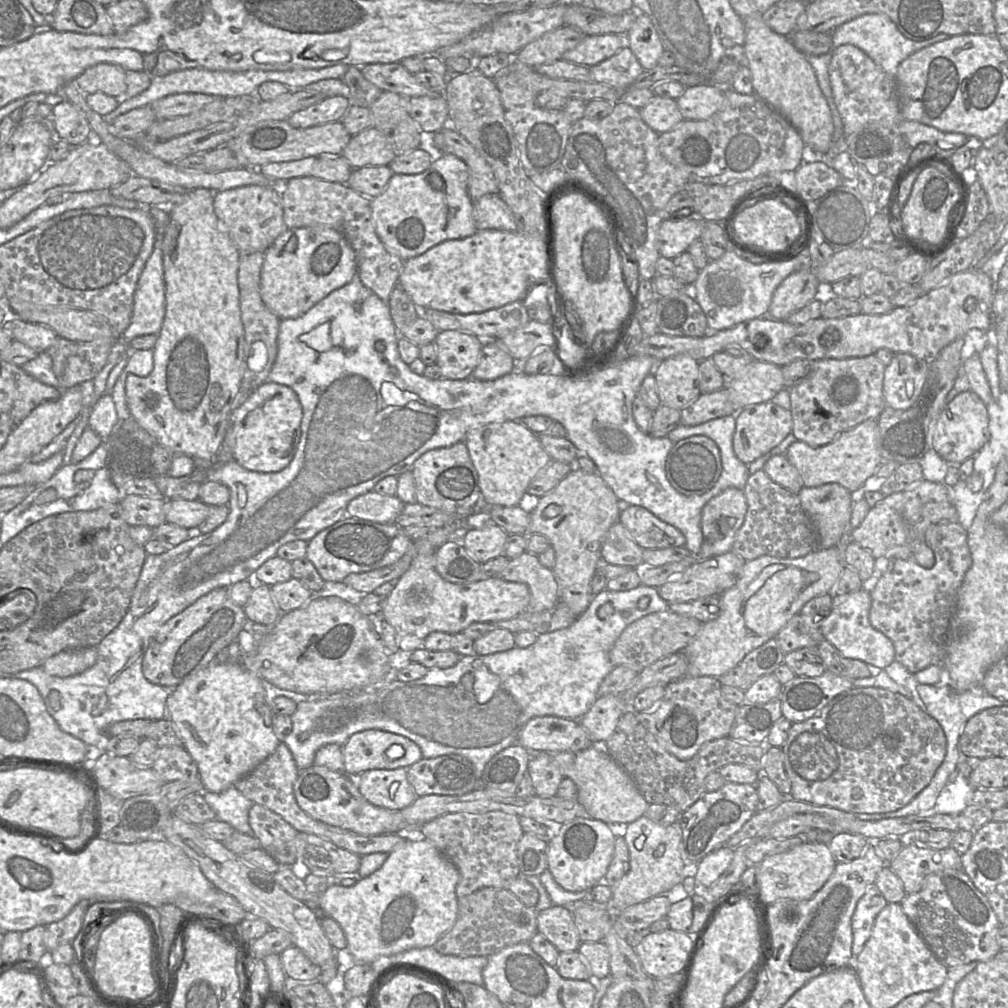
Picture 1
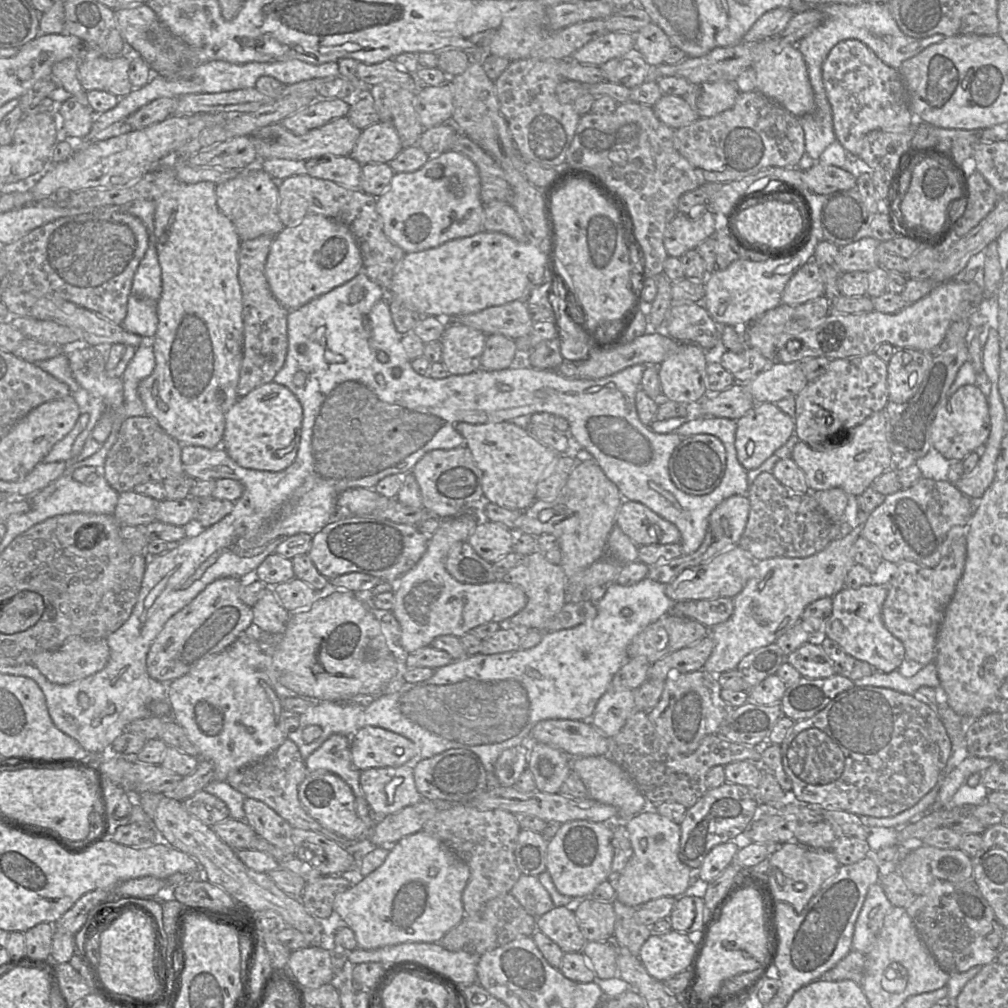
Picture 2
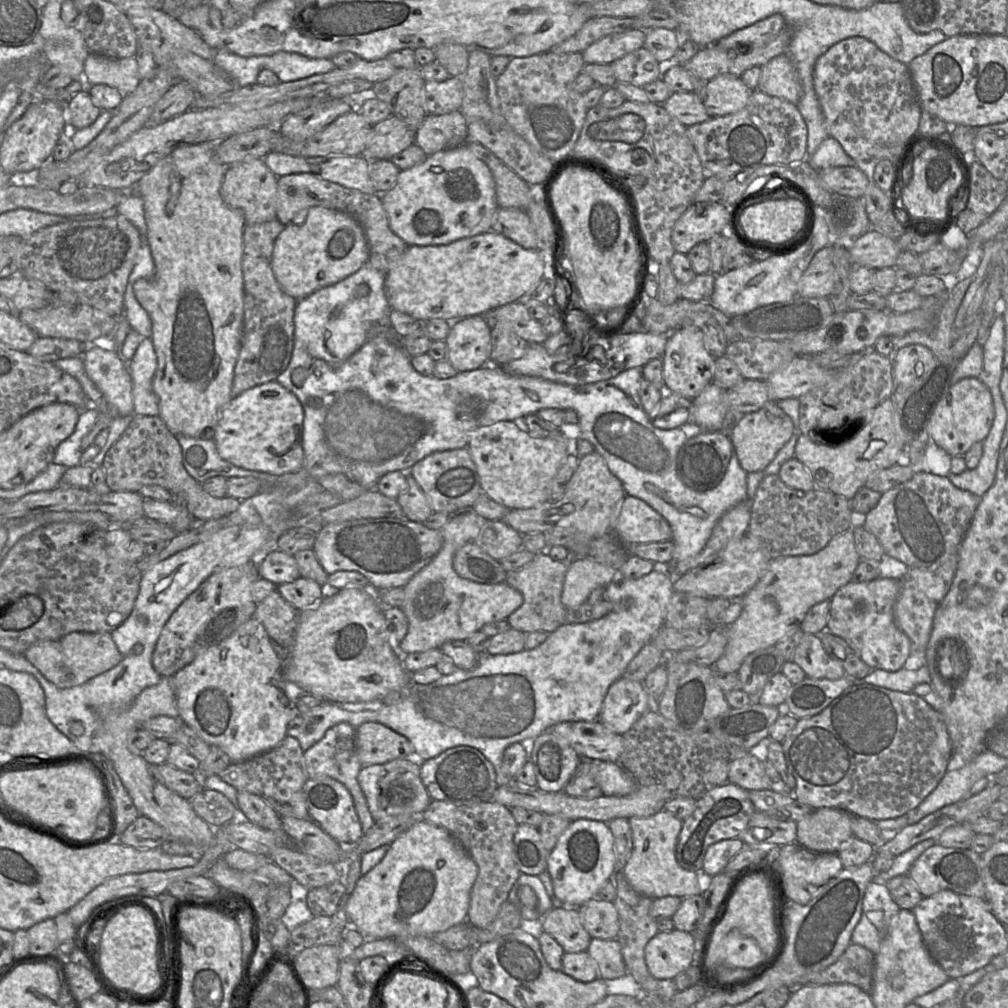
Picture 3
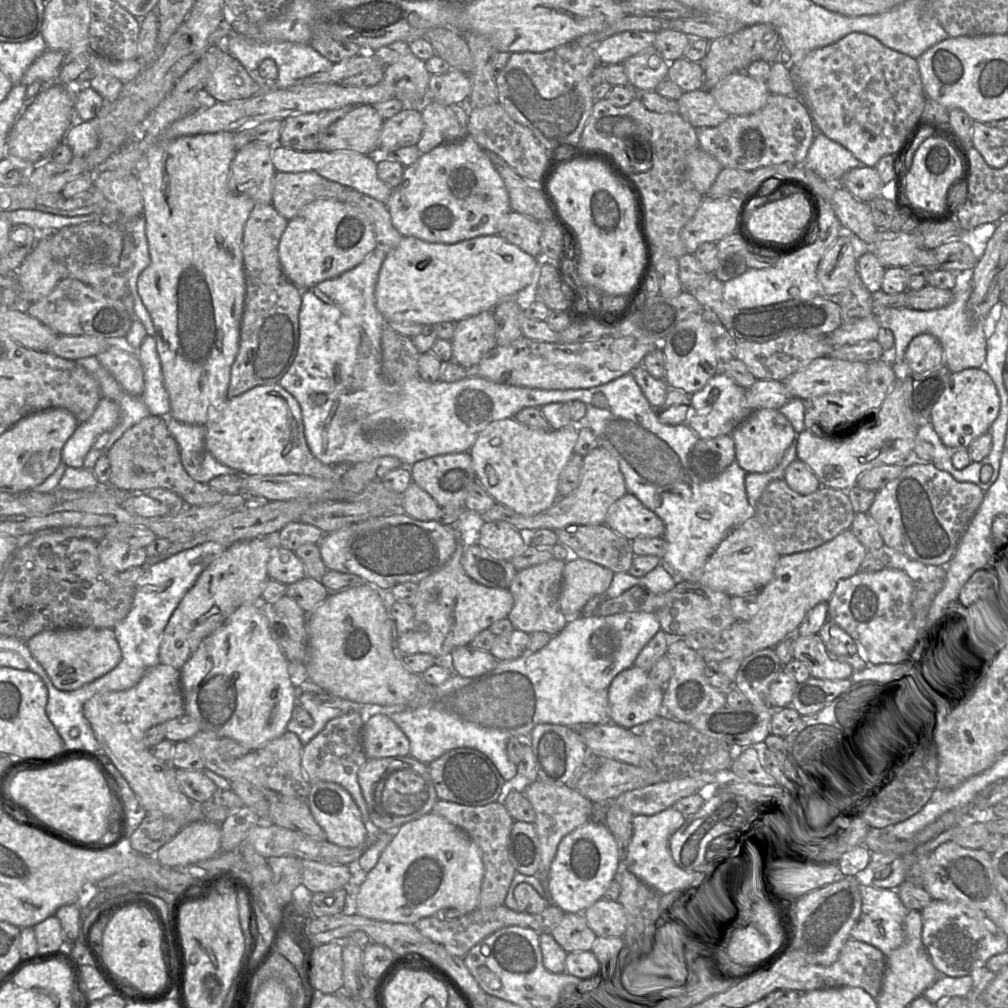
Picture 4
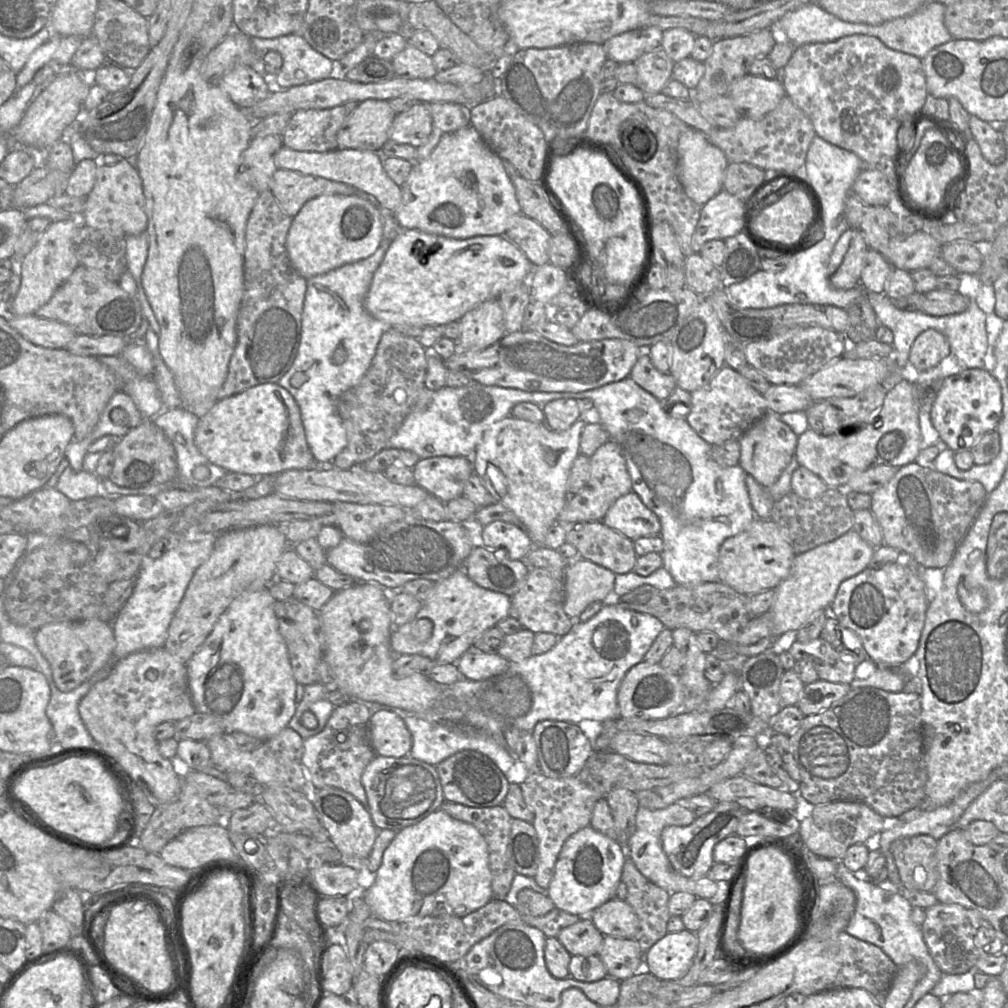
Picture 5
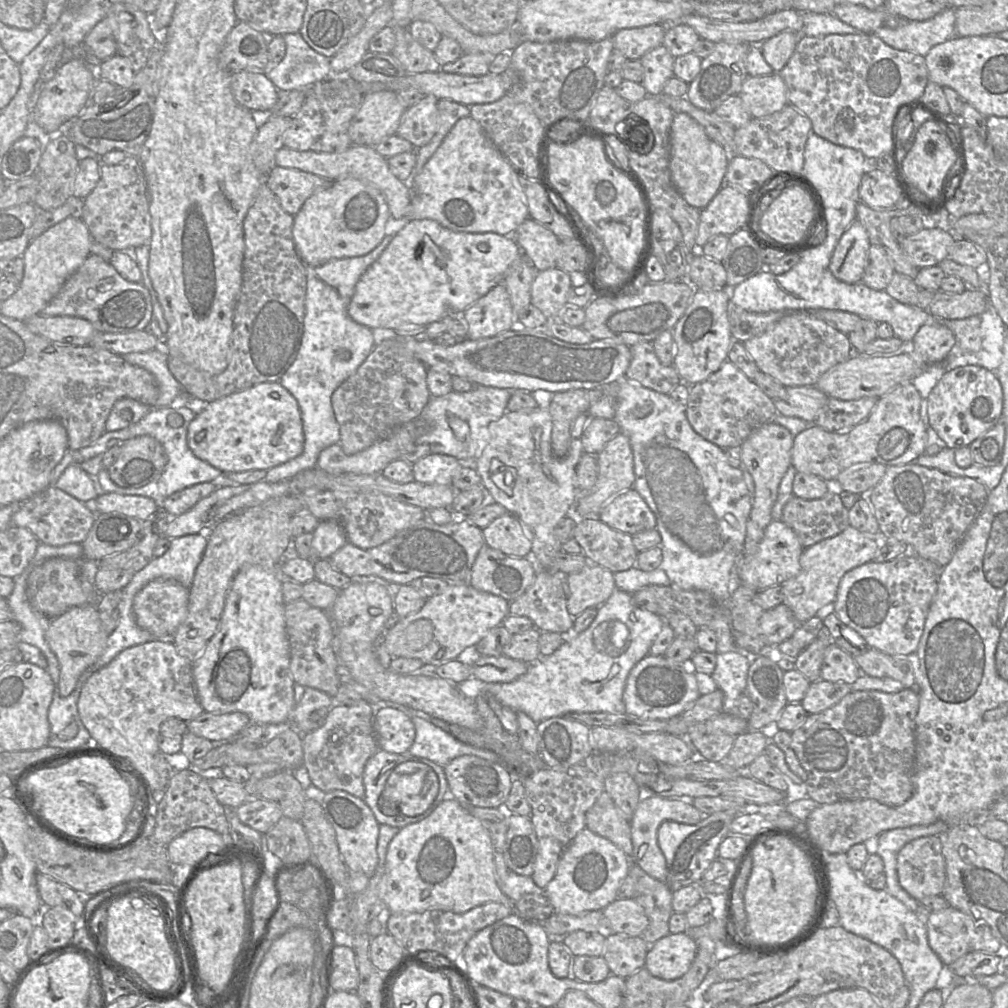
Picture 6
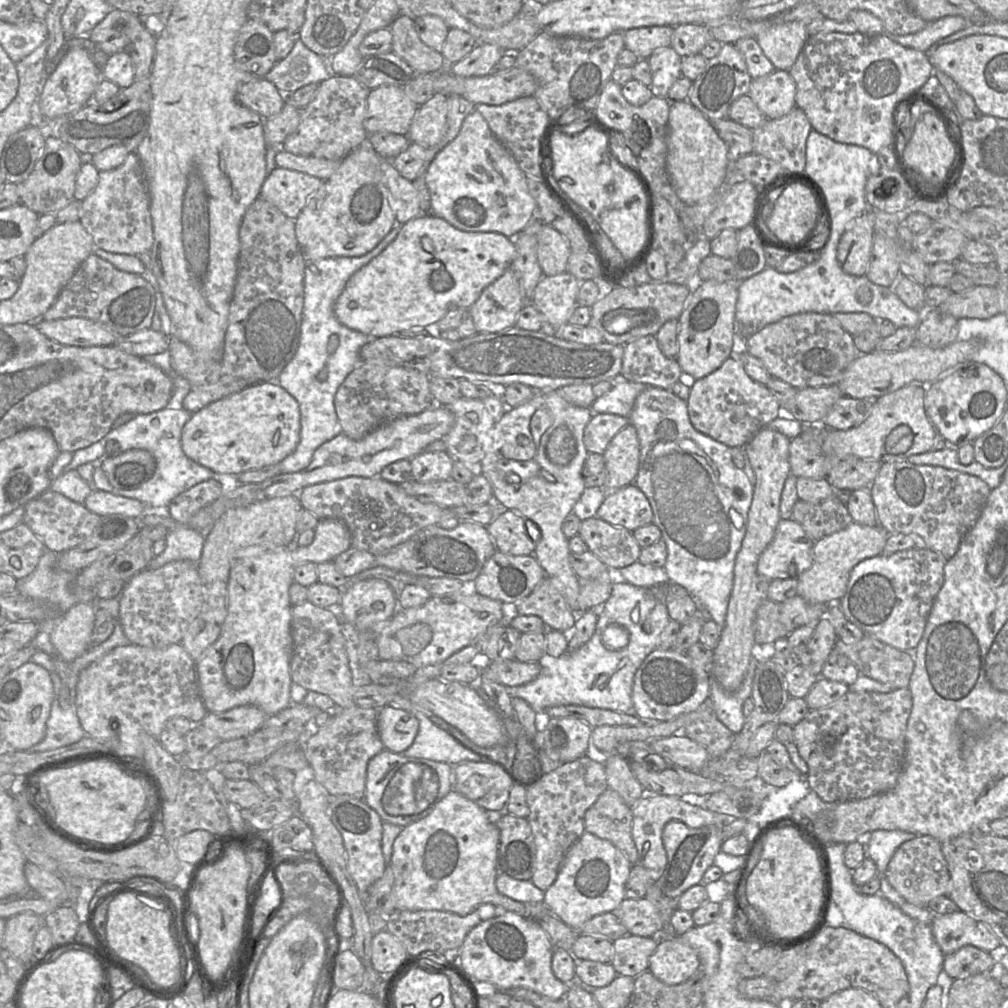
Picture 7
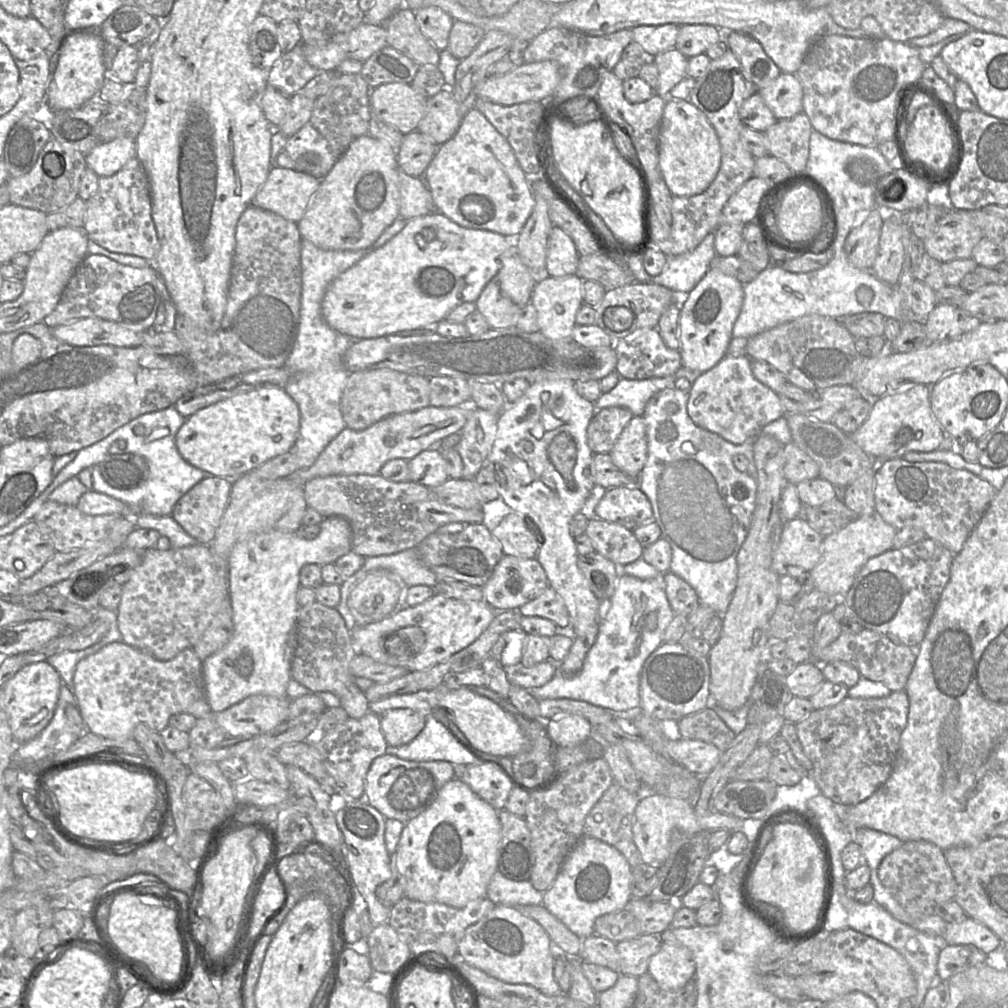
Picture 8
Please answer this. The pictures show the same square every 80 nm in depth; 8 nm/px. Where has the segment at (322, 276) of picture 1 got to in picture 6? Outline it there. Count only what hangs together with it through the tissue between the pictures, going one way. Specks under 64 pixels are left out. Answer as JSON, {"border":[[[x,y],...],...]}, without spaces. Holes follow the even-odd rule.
{"border":[[[353,177],[334,180],[331,187],[312,194],[293,217],[295,249],[306,266],[363,256],[380,244],[390,217],[385,197],[375,186]]]}

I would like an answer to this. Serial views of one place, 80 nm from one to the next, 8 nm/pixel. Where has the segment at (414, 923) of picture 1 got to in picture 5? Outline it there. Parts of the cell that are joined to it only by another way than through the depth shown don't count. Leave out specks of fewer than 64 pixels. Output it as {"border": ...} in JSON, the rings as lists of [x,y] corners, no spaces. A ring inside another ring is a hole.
{"border":[[[442,809],[397,832],[385,849],[375,875],[375,881],[365,891],[363,899],[373,917],[389,922],[403,922],[407,918],[430,916],[438,906],[442,906],[438,915],[464,917],[493,899],[492,875],[485,839],[473,825],[452,818]]]}

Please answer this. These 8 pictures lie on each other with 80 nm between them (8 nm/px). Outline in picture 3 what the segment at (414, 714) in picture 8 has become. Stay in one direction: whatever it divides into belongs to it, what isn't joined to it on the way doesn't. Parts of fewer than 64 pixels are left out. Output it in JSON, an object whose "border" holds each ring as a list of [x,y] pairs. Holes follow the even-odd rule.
{"border":[[[377,722],[356,729],[356,753],[362,766],[384,764],[396,759],[415,759],[412,743],[403,735]]]}

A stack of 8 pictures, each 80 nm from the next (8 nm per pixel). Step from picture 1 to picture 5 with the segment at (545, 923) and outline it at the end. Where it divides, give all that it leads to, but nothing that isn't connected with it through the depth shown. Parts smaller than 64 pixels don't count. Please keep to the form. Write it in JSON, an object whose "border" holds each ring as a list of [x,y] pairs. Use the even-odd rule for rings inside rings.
{"border":[[[582,917],[575,924],[563,928],[556,937],[570,955],[598,955],[604,935],[594,926],[590,917]]]}

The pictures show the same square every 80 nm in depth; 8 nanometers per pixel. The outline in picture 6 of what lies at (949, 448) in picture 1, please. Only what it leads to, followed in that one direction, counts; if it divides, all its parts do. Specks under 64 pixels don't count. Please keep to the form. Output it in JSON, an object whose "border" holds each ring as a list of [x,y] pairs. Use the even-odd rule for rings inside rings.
{"border":[[[978,365],[959,366],[945,373],[927,398],[930,426],[945,442],[956,450],[969,446],[976,438],[1000,421],[1003,391],[994,372]]]}

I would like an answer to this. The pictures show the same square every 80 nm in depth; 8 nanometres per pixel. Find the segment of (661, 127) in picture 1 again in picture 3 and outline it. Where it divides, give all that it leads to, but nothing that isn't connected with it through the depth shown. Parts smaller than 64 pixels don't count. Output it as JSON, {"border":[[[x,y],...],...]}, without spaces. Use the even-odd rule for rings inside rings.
{"border":[[[695,92],[673,93],[662,106],[668,114],[686,127],[710,119],[704,104]]]}

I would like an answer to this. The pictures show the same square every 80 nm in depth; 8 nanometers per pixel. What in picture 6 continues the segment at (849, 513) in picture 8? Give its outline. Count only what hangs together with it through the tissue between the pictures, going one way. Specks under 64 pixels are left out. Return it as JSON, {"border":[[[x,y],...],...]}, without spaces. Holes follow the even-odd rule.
{"border":[[[833,488],[824,497],[815,500],[793,495],[784,506],[780,521],[793,530],[806,549],[850,526],[848,511],[841,501],[839,490]]]}

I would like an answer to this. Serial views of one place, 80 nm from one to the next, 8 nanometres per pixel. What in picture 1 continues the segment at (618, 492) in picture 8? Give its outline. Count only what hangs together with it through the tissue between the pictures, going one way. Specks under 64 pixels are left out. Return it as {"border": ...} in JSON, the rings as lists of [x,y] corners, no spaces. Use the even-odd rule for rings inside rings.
{"border":[[[622,505],[618,521],[644,550],[685,546],[686,538],[680,530],[642,506]]]}

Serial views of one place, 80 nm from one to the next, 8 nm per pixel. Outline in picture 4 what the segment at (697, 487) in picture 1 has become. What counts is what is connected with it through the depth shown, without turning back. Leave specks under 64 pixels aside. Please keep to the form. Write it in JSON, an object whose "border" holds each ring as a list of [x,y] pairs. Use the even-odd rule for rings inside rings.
{"border":[[[731,435],[698,439],[688,454],[688,468],[701,481],[711,481],[736,461]]]}

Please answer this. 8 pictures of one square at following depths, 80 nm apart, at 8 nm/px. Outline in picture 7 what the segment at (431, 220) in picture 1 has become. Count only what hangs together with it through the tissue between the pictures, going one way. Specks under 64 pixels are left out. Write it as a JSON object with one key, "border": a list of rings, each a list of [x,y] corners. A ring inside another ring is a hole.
{"border":[[[474,109],[464,118],[457,136],[436,154],[425,172],[430,212],[462,231],[498,232],[506,237],[519,234],[536,216],[536,202],[529,193],[525,178],[512,154],[494,136],[483,116]]]}

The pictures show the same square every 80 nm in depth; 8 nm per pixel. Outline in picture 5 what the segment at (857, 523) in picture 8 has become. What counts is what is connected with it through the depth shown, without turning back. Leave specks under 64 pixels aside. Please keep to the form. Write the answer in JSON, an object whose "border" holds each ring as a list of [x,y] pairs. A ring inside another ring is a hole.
{"border":[[[851,529],[831,542],[796,555],[789,575],[774,589],[775,601],[768,611],[773,621],[772,635],[778,638],[796,632],[815,613],[828,610],[841,582],[866,569],[874,550]]]}

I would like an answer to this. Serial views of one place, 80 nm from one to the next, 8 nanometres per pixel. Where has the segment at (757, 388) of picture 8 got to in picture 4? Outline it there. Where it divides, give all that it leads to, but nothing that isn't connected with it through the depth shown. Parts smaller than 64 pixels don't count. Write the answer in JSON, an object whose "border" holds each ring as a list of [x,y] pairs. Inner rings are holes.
{"border":[[[716,373],[699,391],[690,395],[690,415],[686,425],[699,439],[712,439],[721,435],[731,435],[754,410],[748,407],[743,387],[724,373]]]}

